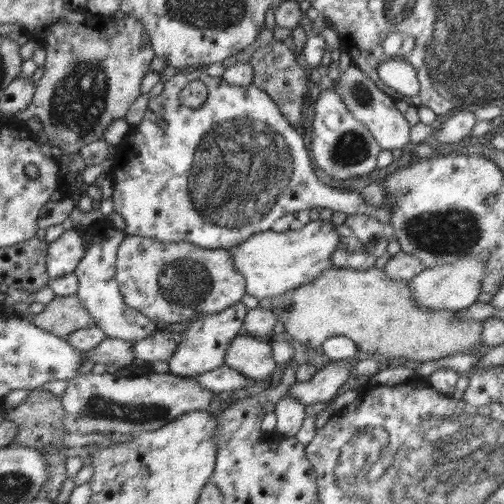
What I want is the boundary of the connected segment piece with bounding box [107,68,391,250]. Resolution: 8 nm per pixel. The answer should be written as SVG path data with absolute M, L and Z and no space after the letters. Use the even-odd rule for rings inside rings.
M203 68L190 69L186 73L177 73L164 85L164 89L158 96L150 98L145 115L140 124L132 127L132 130L126 133L126 136L116 147L116 155L112 158L112 162L109 165L110 171L107 174L112 178L114 183L114 192L111 196L114 202L113 210L124 218L126 235L155 238L164 242L186 241L202 248L230 250L241 242L244 242L247 238L250 238L253 234L270 230L274 221L282 218L282 216L312 208L330 208L330 210L345 212L348 215L365 214L380 222L389 224L391 208L386 203L382 203L379 207L373 207L356 191L339 190L333 185L320 181L317 174L314 173L315 168L312 168L312 160L310 160L310 154L308 154L308 148L306 148L306 142L304 142L303 136L288 124L287 118L280 112L277 103L266 92L253 85L249 85L248 87L230 85L224 81L222 76L208 76L206 70L203 70ZM194 80L200 80L206 84L207 99L198 108L188 108L180 104L179 95L182 89ZM158 120L164 120L166 122L164 129L158 127Z

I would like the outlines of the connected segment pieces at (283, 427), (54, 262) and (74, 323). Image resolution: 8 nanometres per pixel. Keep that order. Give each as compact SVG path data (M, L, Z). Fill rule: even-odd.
M291 394L284 395L275 404L277 418L274 435L276 437L292 437L300 430L304 418L306 418L305 405Z
M78 227L65 230L54 242L48 244L46 270L50 279L75 271L85 251L82 235L82 229Z
M78 295L55 296L42 312L30 313L25 318L38 328L66 340L74 331L94 326L92 315L84 308Z

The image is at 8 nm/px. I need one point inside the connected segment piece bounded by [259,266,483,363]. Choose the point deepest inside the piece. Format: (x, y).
(379, 314)

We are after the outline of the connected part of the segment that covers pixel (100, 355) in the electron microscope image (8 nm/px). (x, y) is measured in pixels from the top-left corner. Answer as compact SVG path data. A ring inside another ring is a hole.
M106 337L96 348L81 351L82 360L92 360L96 364L114 364L119 368L133 362L133 343L127 340Z

